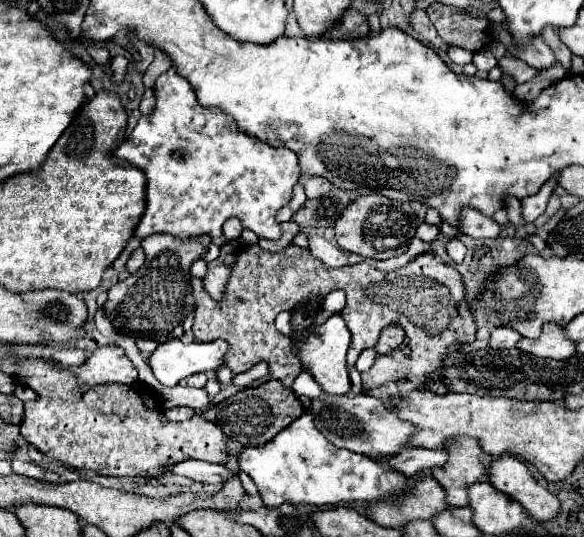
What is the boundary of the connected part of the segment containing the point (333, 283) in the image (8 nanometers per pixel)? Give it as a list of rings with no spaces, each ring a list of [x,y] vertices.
[[[241,245],[237,259],[239,261],[233,263],[221,301],[213,301],[205,293],[201,279],[191,279],[195,297],[193,335],[203,343],[211,343],[215,339],[227,341],[229,353],[225,355],[225,365],[233,373],[249,371],[259,361],[267,361],[269,375],[281,381],[281,385],[291,387],[302,371],[301,364],[293,351],[291,339],[287,335],[277,335],[273,321],[279,311],[295,311],[305,299],[325,297],[335,289],[345,291],[347,297],[347,305],[341,315],[353,337],[349,345],[351,367],[363,349],[375,347],[383,327],[397,323],[409,337],[411,355],[405,357],[401,350],[379,355],[373,367],[363,373],[365,389],[375,389],[385,381],[399,379],[409,379],[421,387],[427,381],[427,373],[441,369],[441,359],[445,357],[445,351],[449,351],[449,345],[475,341],[477,327],[467,309],[463,279],[457,269],[441,263],[431,253],[423,253],[391,273],[381,273],[365,261],[341,269],[329,269],[317,261],[309,249],[301,249],[297,245],[289,245],[279,253],[269,253],[259,245]]]

